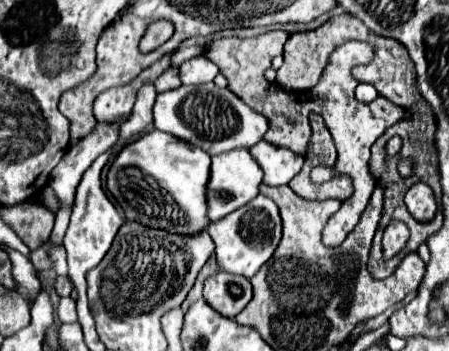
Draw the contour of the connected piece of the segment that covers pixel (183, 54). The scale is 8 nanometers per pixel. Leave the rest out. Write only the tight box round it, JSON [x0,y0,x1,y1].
[171,45,203,65]

